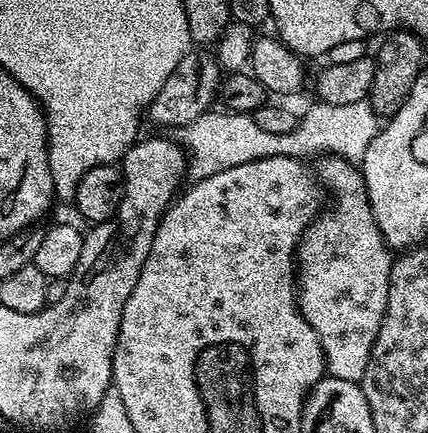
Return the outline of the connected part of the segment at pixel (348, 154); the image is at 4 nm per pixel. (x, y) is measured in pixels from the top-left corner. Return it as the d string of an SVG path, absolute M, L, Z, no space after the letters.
M367 99L349 102L346 106L330 106L319 102L299 117L298 123L288 133L267 133L251 118L242 112L227 110L209 110L195 118L183 129L183 143L190 157L190 172L193 177L209 176L230 166L242 166L242 162L254 162L258 158L275 156L294 156L306 158L308 154L327 154L341 156L344 160L363 161L366 146L374 139L378 131L378 117Z

